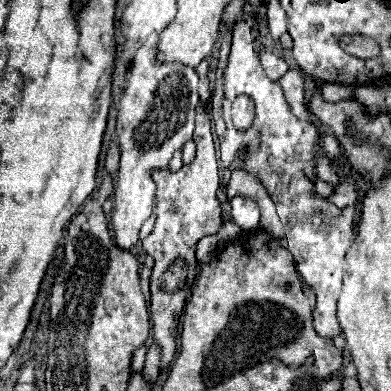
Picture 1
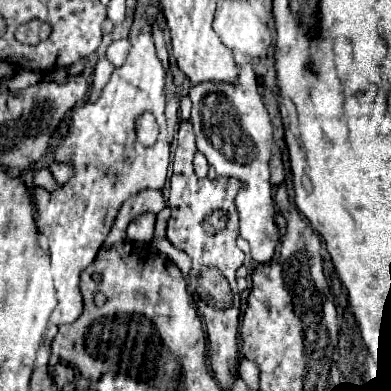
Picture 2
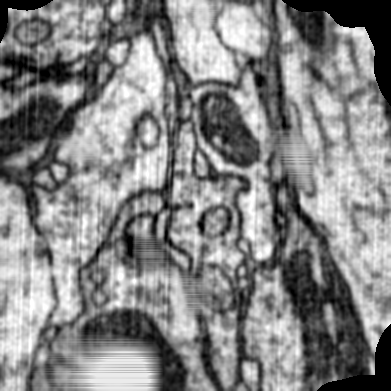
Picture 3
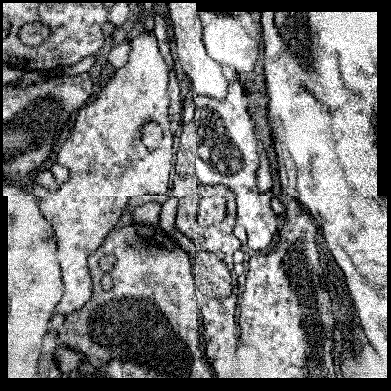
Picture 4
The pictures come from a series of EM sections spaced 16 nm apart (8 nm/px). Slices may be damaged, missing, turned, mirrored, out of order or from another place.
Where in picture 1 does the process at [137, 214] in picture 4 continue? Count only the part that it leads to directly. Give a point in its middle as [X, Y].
[247, 215]

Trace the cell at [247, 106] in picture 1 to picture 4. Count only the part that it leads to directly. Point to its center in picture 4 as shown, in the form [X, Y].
[151, 133]

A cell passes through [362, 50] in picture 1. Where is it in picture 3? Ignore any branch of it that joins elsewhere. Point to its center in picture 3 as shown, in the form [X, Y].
[32, 32]

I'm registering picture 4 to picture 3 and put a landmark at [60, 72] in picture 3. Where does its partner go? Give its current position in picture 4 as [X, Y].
[62, 74]

